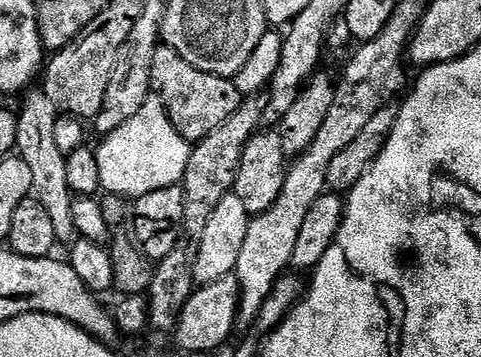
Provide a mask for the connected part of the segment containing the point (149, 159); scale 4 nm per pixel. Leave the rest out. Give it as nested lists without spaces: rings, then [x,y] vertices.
[[[157,96],[147,98],[142,110],[136,112],[132,120],[120,124],[120,128],[105,135],[101,141],[96,146],[96,153],[100,164],[100,184],[105,193],[133,200],[160,188],[177,186],[185,179],[191,143],[174,127],[162,99]]]

